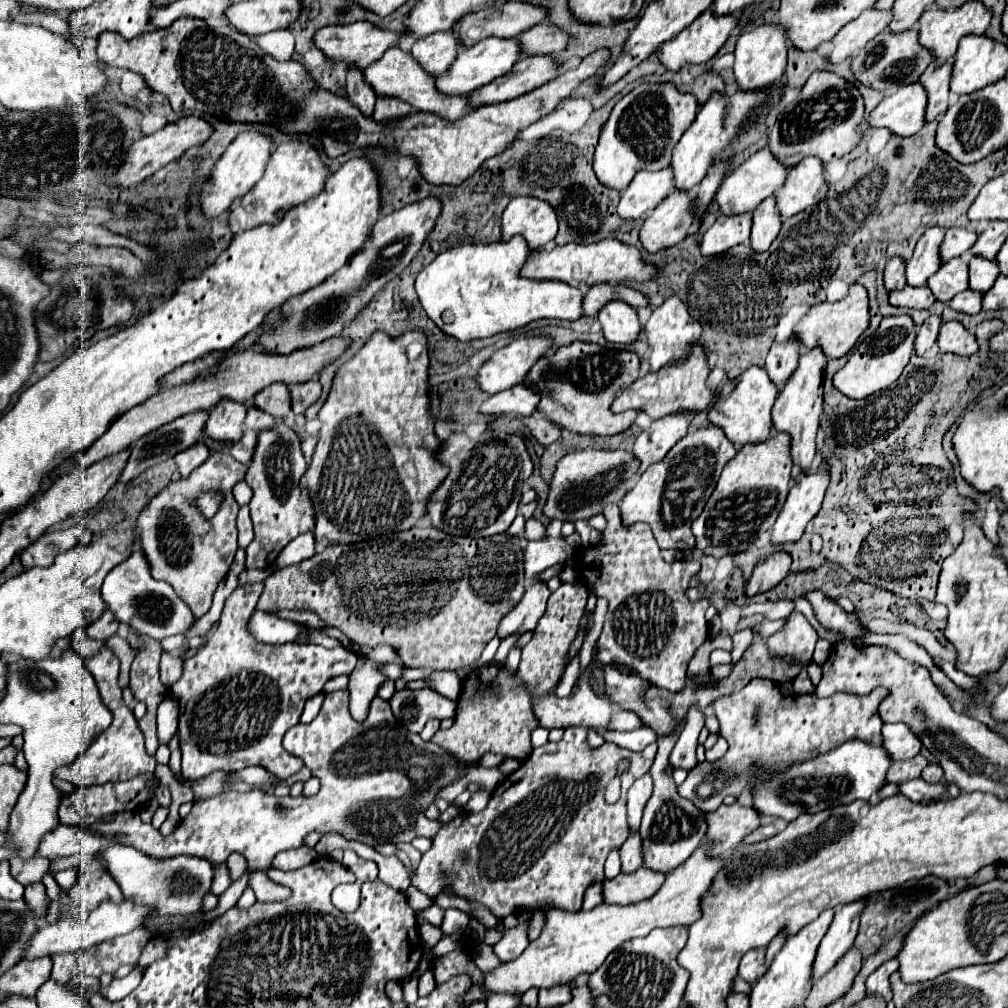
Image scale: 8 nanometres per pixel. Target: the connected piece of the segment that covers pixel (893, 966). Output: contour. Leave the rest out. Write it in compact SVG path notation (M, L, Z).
M891 959L885 961L877 971L873 971L867 979L867 993L879 993L885 997L885 1001L891 1001L891 987L889 987L889 975L899 969L899 961Z

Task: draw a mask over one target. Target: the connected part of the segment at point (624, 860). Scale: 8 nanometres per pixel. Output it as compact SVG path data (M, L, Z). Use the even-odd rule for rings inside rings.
M635 833L621 847L621 871L635 873L633 869L639 869L643 865L641 861L643 861L641 859L641 839L639 839L639 833Z

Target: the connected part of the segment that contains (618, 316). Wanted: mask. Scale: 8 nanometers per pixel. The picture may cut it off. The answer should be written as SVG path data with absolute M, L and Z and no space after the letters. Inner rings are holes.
M611 301L599 311L599 323L609 343L631 345L641 333L641 325L635 309L623 301Z

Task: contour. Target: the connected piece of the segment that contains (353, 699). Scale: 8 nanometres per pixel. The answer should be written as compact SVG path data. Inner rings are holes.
M359 657L359 665L355 665L347 685L349 711L355 721L363 721L367 717L367 709L385 681L387 677L381 673L381 667L375 661Z

